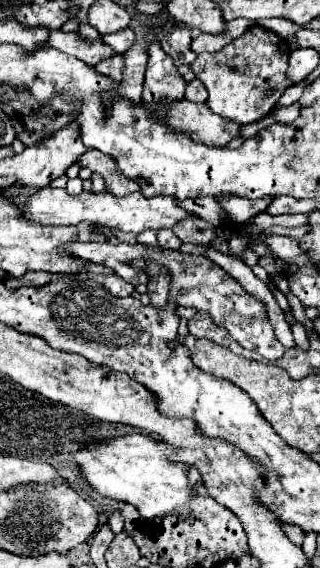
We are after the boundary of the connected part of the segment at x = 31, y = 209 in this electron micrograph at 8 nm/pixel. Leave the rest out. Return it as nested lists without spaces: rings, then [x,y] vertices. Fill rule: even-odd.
[[[44,187],[36,191],[30,201],[22,207],[24,215],[28,219],[34,219],[38,223],[46,225],[76,225],[80,221],[90,221],[108,229],[120,229],[124,233],[142,233],[146,229],[162,229],[162,227],[174,227],[176,221],[182,221],[190,217],[188,211],[180,209],[176,205],[174,197],[150,197],[146,199],[142,193],[130,193],[124,197],[114,197],[110,193],[90,193],[82,191],[80,195],[68,195],[66,189],[52,189]]]

